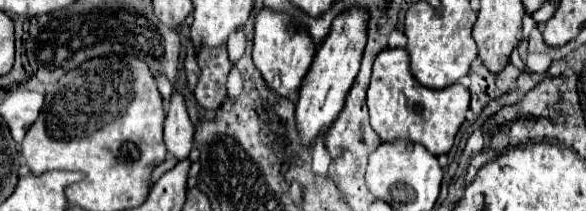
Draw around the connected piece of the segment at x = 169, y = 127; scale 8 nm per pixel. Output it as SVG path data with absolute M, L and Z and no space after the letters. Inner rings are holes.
M172 93L170 109L164 121L164 143L168 153L176 161L184 161L190 151L192 151L192 135L194 135L194 125L186 113L184 97L180 93Z

